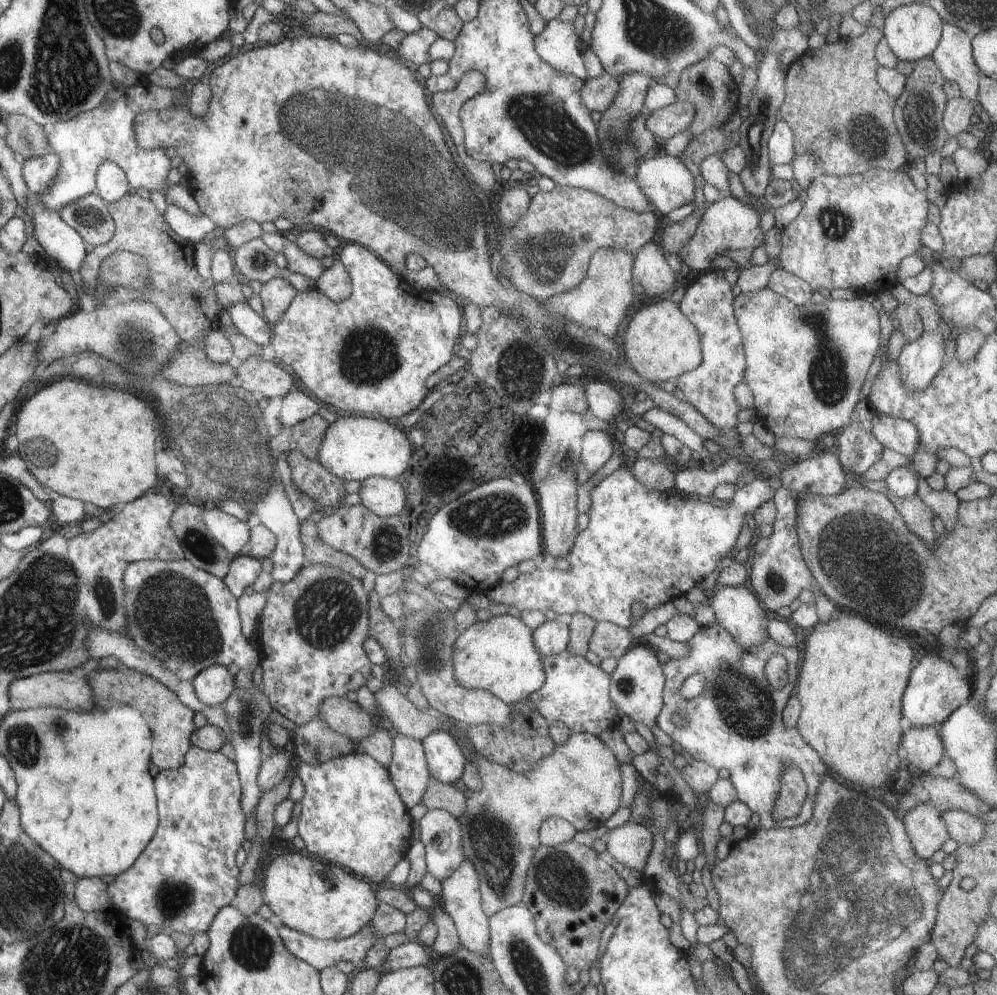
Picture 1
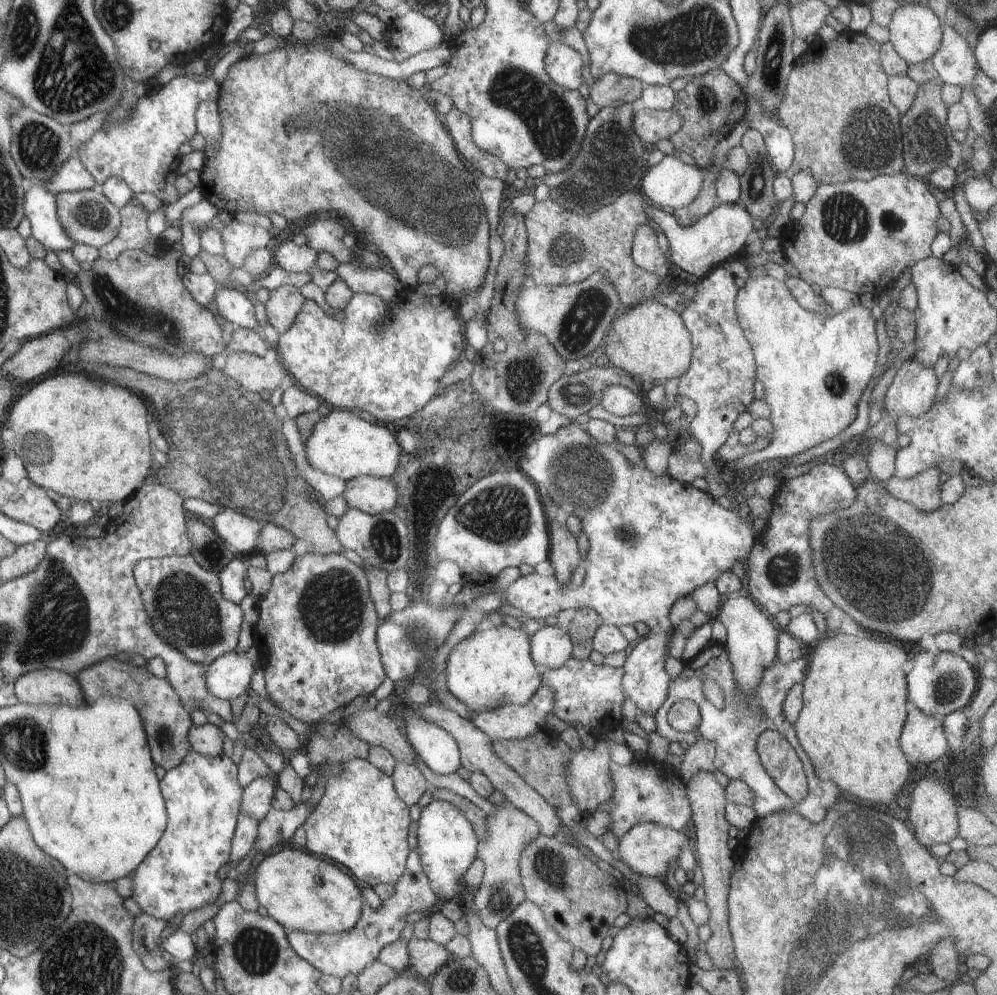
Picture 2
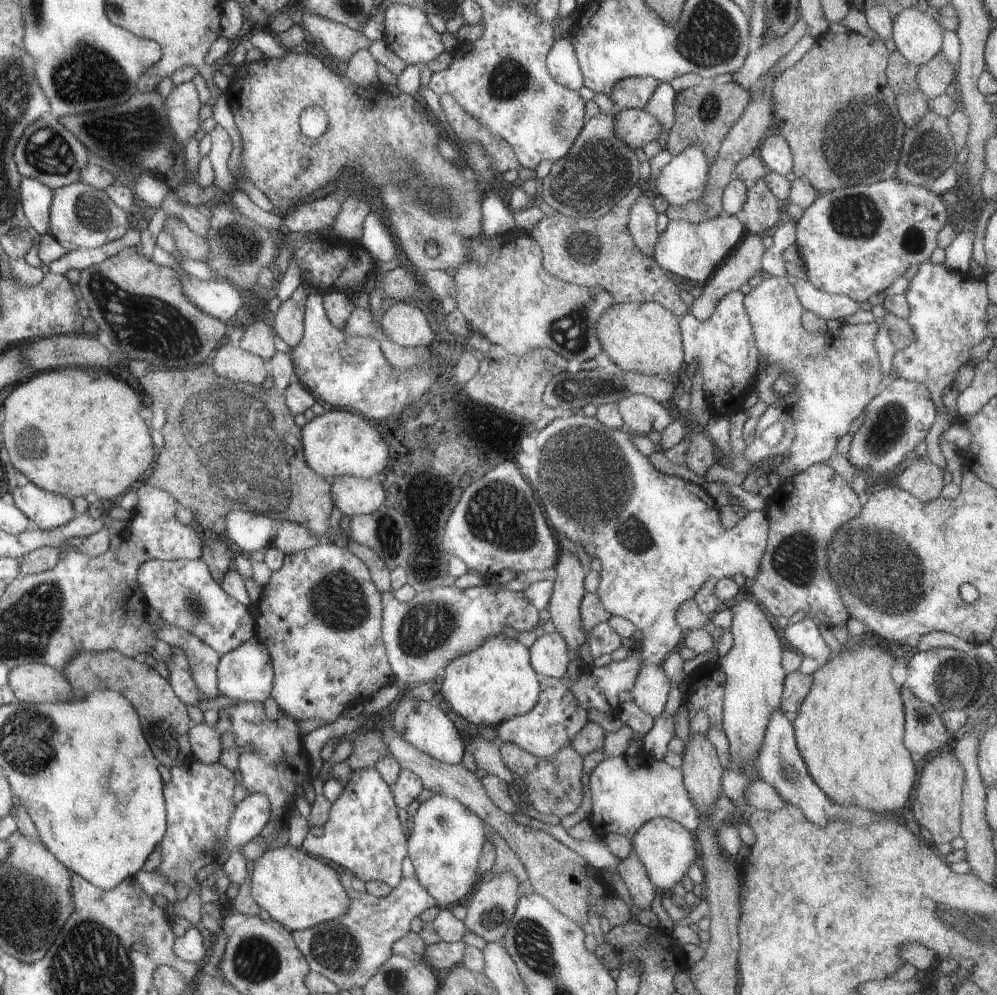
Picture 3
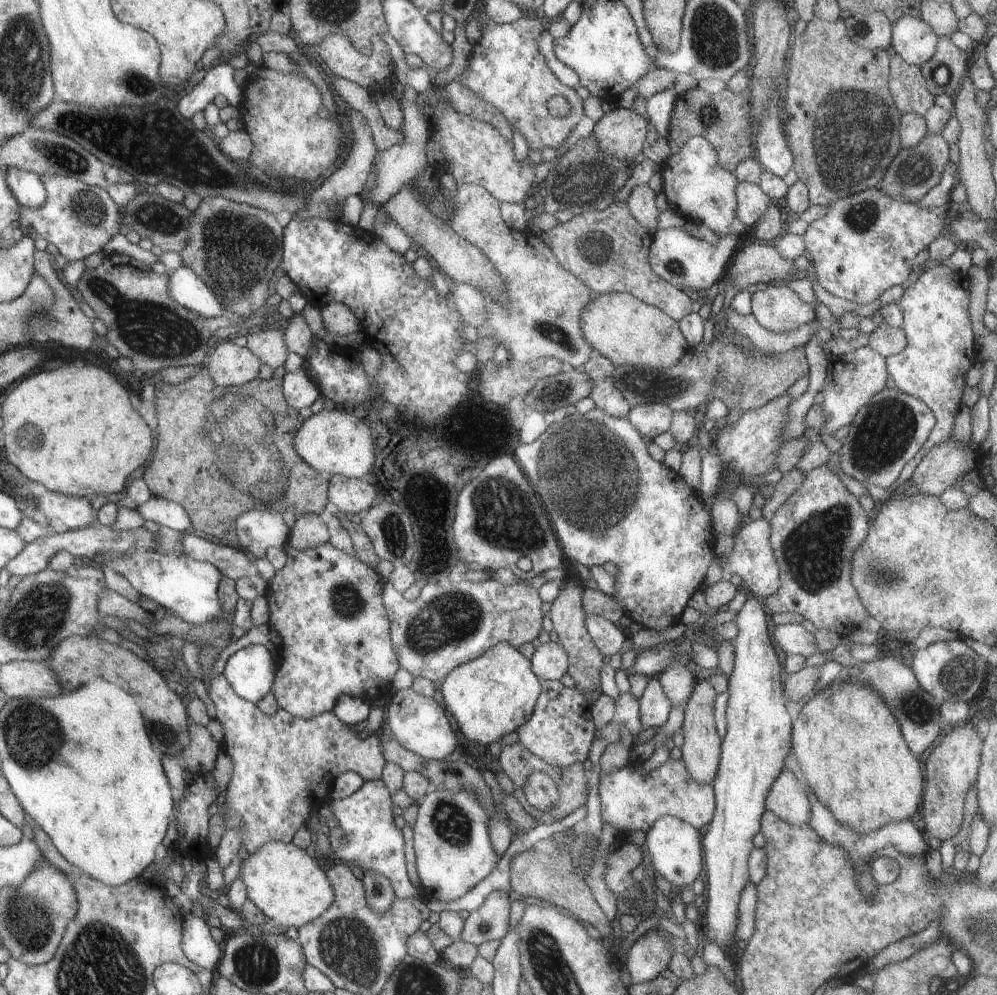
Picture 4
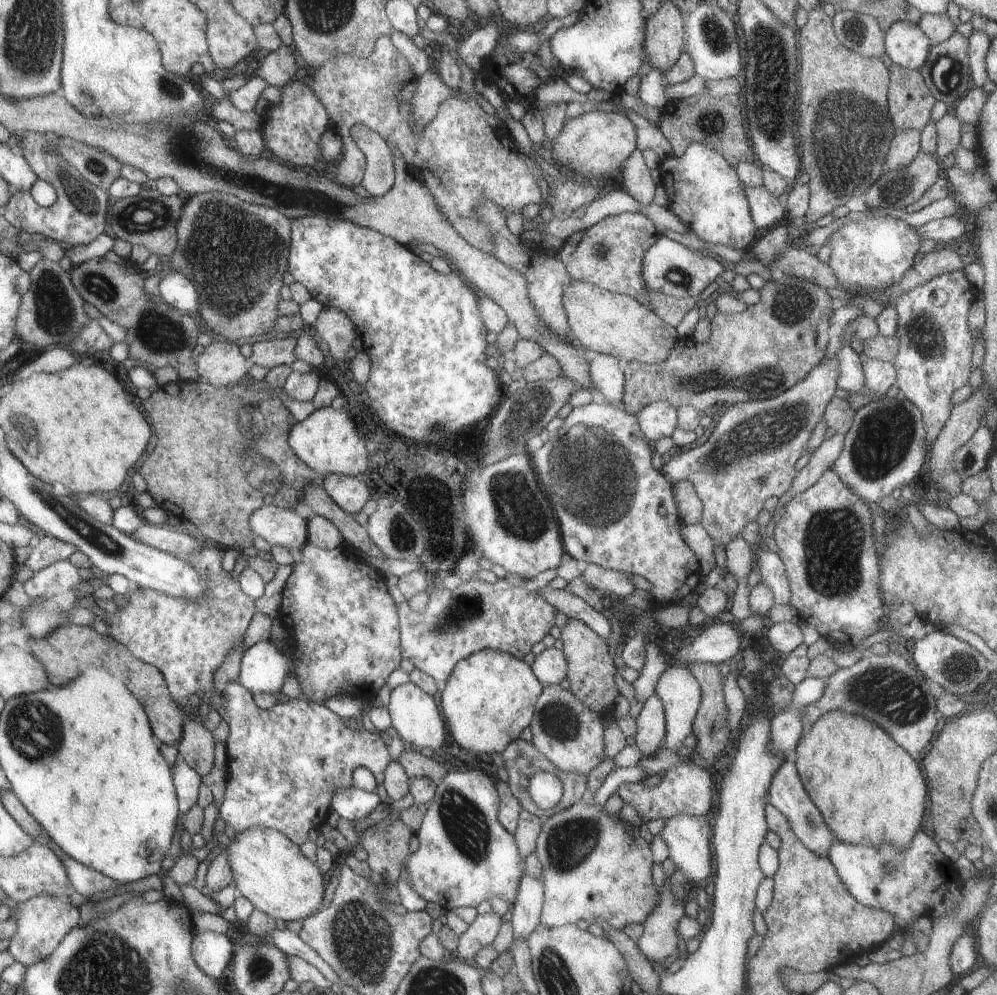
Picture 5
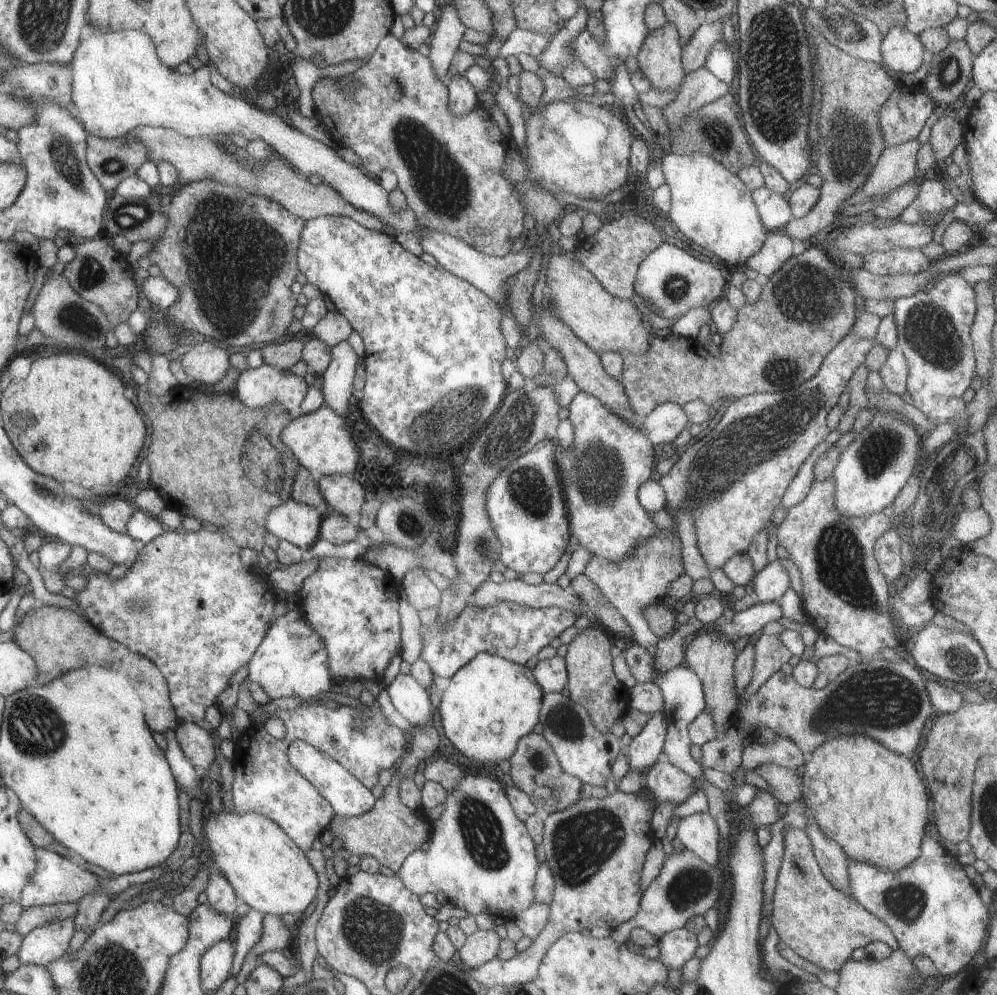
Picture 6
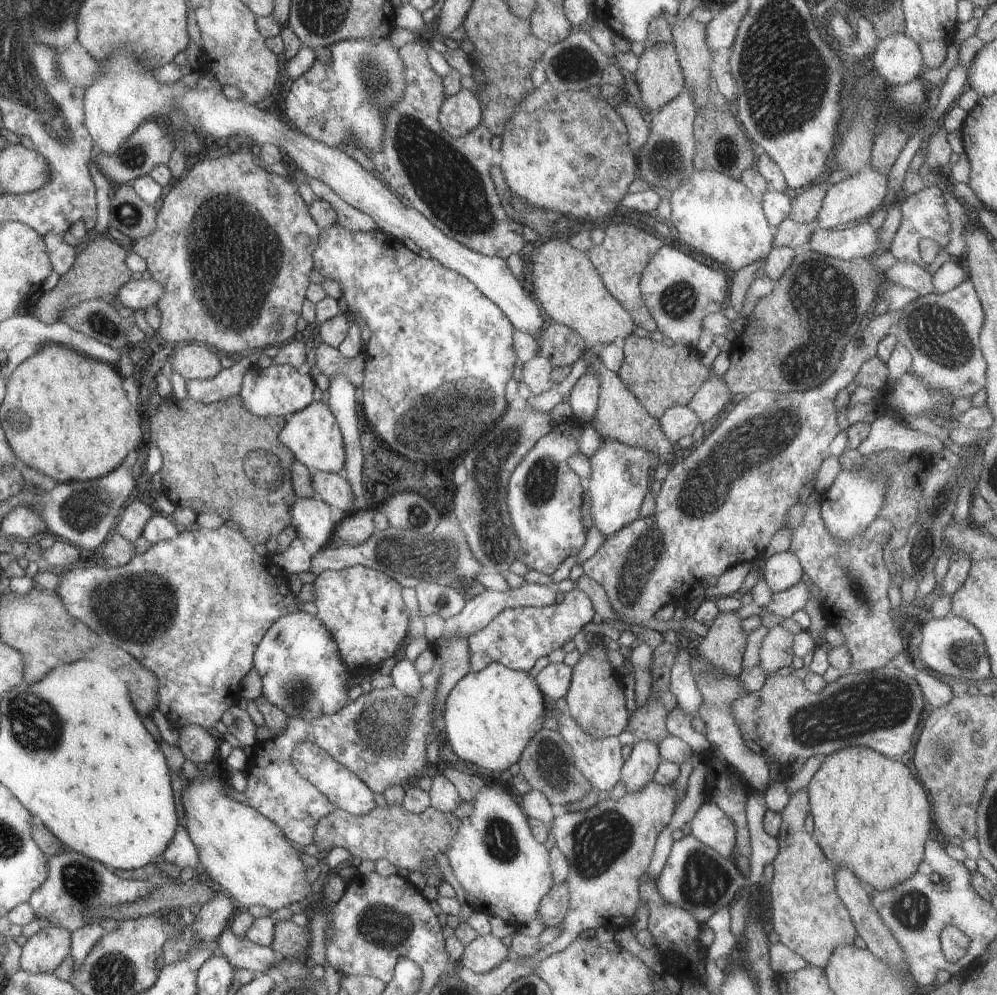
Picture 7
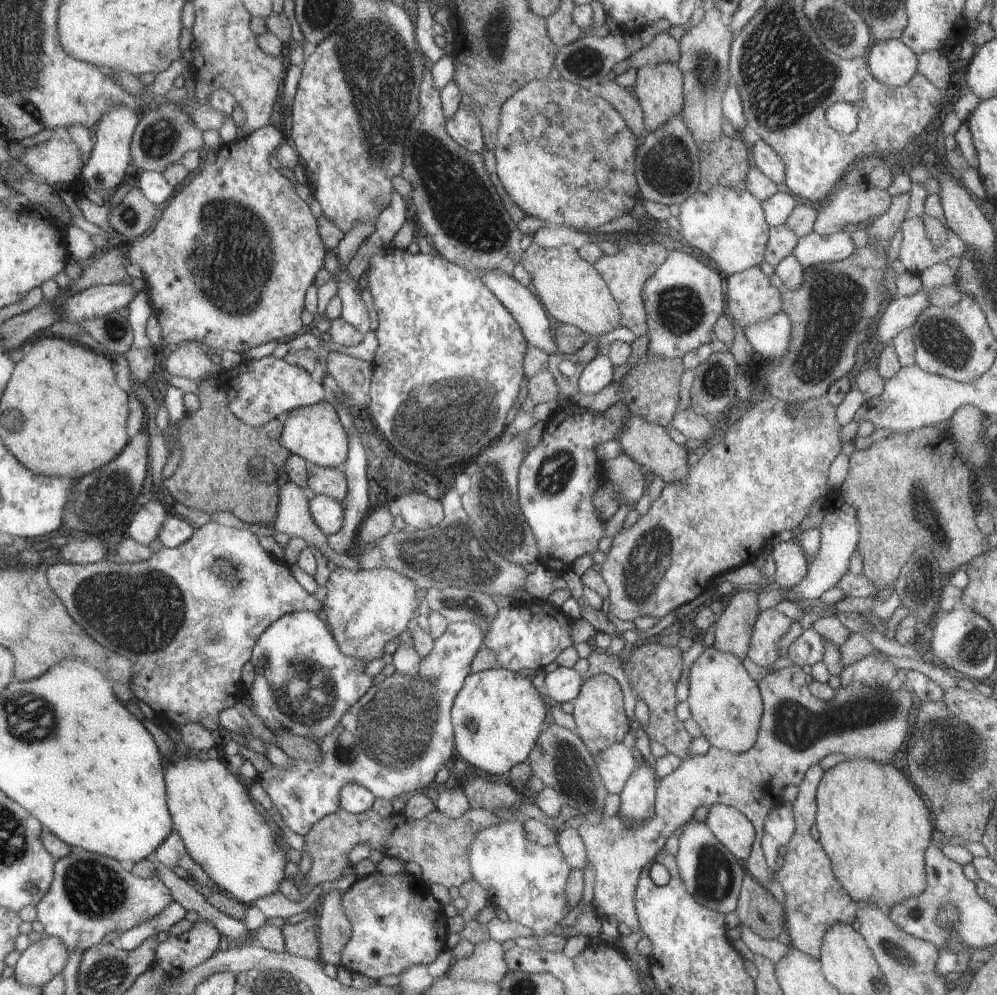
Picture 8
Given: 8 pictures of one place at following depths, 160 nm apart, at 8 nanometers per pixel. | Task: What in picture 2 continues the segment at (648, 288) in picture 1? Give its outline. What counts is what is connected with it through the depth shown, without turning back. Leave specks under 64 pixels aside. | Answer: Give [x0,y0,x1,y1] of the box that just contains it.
[631,222,670,278]

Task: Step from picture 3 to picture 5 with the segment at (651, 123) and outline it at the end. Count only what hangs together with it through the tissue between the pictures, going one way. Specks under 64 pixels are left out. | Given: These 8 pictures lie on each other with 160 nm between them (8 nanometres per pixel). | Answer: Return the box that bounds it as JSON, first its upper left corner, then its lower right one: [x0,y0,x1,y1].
[551,110,637,184]

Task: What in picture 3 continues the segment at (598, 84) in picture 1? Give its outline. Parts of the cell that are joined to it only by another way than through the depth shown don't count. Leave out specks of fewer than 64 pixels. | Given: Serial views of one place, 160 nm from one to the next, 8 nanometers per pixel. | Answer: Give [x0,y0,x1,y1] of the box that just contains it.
[609,77,659,115]

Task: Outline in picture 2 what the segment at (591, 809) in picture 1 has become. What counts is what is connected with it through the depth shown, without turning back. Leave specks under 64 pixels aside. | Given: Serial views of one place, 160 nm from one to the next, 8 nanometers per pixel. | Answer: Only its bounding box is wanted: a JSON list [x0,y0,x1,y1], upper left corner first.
[467,741,614,928]

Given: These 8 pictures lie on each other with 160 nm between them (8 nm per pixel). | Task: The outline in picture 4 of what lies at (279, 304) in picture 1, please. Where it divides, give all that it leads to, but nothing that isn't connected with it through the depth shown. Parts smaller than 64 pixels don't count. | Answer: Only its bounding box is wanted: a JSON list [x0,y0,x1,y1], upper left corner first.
[283,313,316,359]

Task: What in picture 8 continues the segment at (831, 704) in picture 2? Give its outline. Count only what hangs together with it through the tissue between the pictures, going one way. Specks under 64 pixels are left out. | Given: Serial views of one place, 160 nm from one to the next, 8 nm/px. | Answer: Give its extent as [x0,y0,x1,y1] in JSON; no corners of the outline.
[816,757,932,914]

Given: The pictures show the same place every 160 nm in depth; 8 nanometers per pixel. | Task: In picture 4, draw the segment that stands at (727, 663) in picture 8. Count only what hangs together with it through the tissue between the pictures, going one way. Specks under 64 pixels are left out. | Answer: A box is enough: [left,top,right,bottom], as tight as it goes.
[764,768,812,826]

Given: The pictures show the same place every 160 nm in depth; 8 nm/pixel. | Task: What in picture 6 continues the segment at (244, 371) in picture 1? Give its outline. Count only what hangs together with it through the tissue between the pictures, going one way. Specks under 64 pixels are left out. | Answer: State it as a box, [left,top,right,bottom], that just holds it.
[181,339,230,385]

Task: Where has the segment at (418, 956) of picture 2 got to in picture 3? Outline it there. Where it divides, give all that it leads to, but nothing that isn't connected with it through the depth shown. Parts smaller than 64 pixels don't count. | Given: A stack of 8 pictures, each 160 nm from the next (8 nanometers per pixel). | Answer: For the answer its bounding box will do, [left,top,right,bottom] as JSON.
[424,940,466,974]

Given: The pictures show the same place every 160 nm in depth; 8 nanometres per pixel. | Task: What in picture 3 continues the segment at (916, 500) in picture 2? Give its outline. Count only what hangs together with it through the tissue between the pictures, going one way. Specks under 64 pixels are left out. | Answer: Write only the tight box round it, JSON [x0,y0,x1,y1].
[893,458,944,502]

